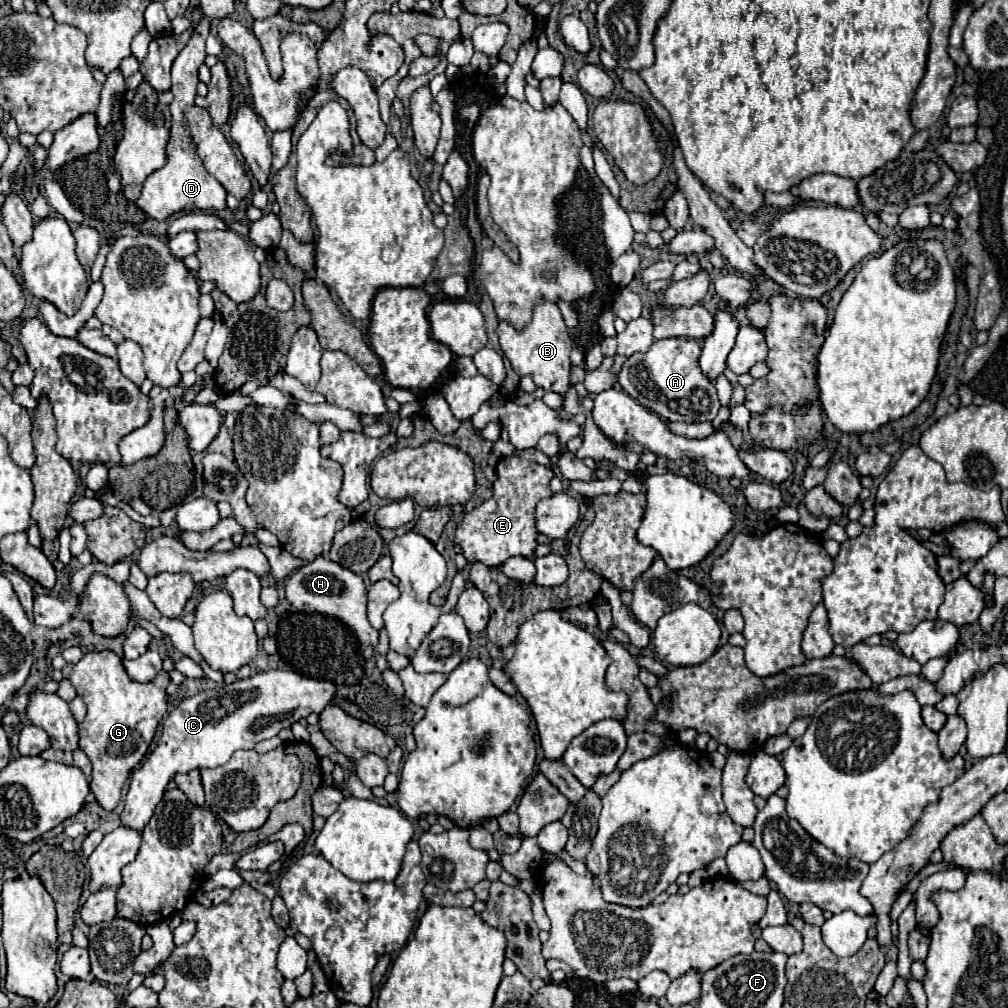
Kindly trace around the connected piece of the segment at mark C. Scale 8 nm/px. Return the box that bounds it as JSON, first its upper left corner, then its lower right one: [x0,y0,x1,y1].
[122,670,332,830]

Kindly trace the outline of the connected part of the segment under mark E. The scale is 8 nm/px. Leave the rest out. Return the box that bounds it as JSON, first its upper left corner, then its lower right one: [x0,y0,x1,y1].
[454,456,554,568]

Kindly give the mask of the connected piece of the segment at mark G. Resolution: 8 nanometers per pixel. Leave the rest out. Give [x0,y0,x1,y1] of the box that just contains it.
[62,650,170,812]

